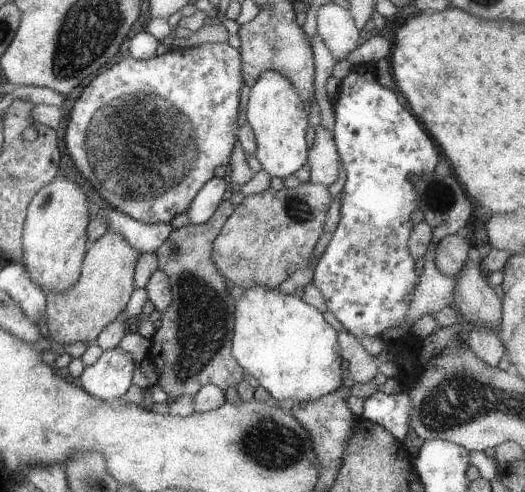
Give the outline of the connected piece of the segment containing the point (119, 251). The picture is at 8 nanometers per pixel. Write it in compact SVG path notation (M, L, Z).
M110 228L94 243L88 244L78 281L66 291L45 291L45 323L54 343L61 346L74 341L92 343L131 297L134 288L132 272L138 256L139 253Z

